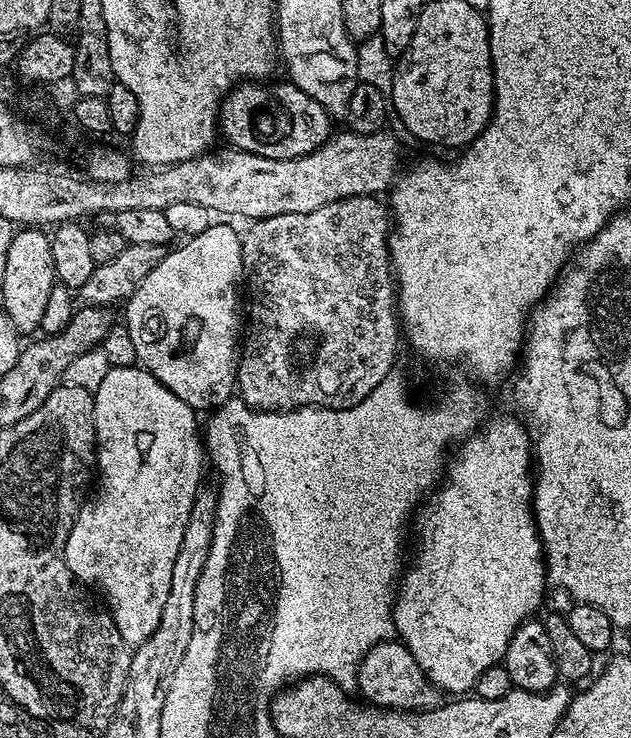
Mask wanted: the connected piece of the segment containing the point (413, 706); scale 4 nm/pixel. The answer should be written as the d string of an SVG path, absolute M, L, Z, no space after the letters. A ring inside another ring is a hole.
M387 639L364 655L360 669L356 671L356 688L364 691L363 699L378 708L390 708L397 712L429 712L442 704L442 693L426 678L418 662L402 642Z

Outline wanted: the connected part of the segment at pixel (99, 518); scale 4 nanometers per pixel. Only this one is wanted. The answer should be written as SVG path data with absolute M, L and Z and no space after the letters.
M109 367L108 373L100 380L100 385L94 388L94 422L96 423L96 438L98 447L96 450L96 468L98 469L98 483L95 485L96 497L89 499L80 505L80 512L76 516L74 526L66 538L66 566L72 575L85 586L97 584L104 595L103 603L107 611L112 614L112 621L118 626L118 634L122 634L128 647L135 650L148 641L150 636L158 630L158 624L162 622L162 608L166 606L166 598L170 595L170 574L174 574L174 560L178 558L178 552L182 546L182 536L186 534L186 526L190 519L190 510L194 506L194 498L202 487L200 475L206 468L206 448L202 443L202 432L196 429L197 413L182 398L178 398L162 382L158 382L153 376L144 371L143 367L131 368Z

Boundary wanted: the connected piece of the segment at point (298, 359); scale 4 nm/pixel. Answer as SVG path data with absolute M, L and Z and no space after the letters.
M355 196L346 200L332 202L322 206L318 210L310 210L310 214L274 214L267 216L264 220L249 223L248 233L242 236L242 258L244 259L244 271L246 276L246 296L252 299L252 305L246 308L246 335L242 340L242 355L238 360L238 396L249 408L258 412L295 412L298 408L353 408L358 402L365 398L384 381L387 376L393 375L396 364L396 343L401 343L402 329L398 319L398 305L396 303L396 286L392 275L392 259L388 257L388 238L390 235L390 212L385 201L375 196Z

